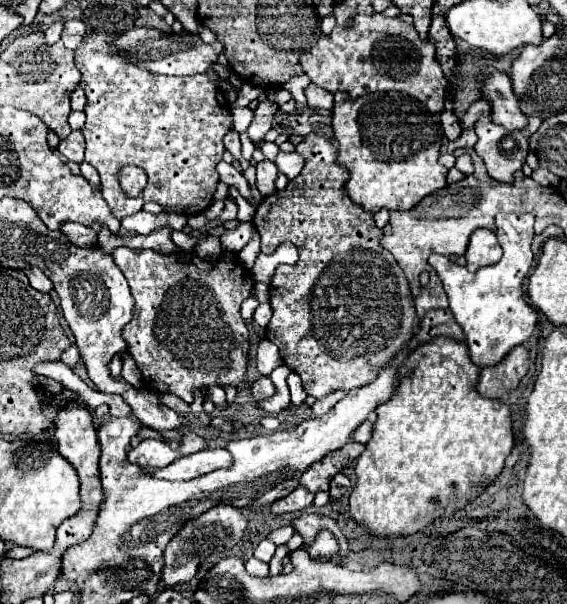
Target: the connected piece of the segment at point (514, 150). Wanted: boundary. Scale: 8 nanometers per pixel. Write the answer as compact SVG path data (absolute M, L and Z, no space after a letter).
M481 116L475 124L477 144L475 152L483 158L491 178L499 182L513 182L513 172L525 164L529 152L529 136L521 130L505 130L489 116Z

